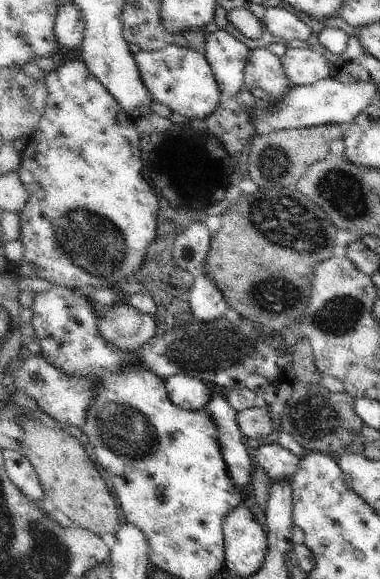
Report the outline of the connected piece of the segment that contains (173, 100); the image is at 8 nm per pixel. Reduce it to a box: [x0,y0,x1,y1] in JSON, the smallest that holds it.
[136,45,223,119]

